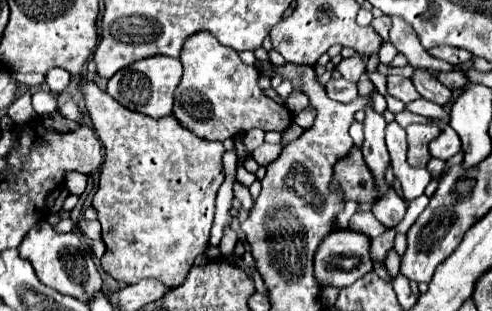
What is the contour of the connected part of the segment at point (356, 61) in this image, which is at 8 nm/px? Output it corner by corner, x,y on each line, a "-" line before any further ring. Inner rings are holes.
355,54
355,56
351,56
351,58
343,58
335,68
337,68
337,72
339,72
345,80
357,82
359,76
363,74
363,70
365,70
365,60
363,60
359,54

